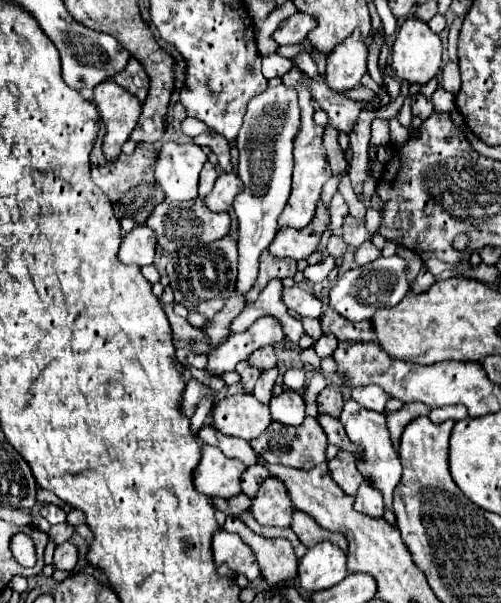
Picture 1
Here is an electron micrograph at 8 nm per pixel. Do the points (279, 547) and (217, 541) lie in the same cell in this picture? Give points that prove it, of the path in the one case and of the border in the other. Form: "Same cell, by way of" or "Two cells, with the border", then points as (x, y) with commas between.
Two cells, with the border (223, 527), (224, 530), (240, 536), (248, 544), (251, 551), (256, 555), (261, 576)

